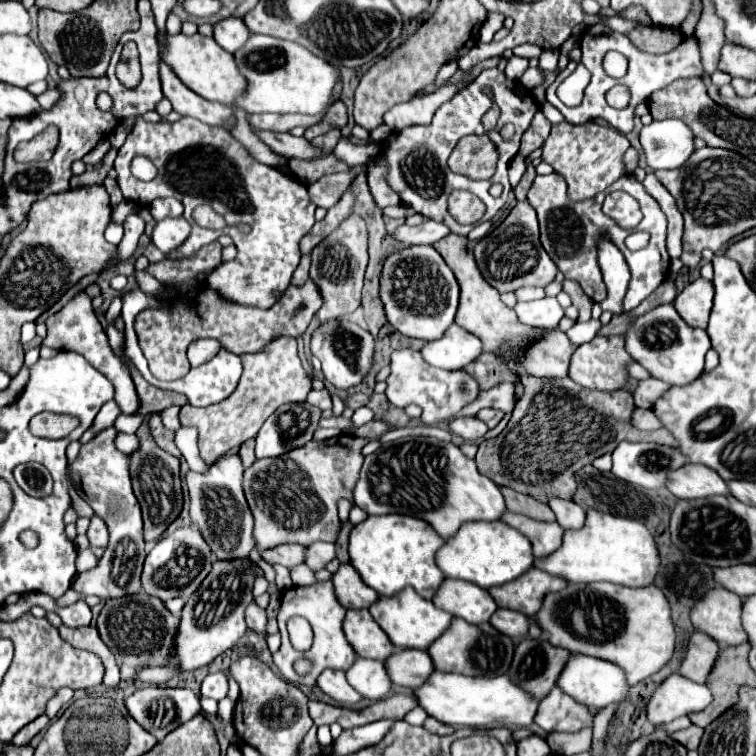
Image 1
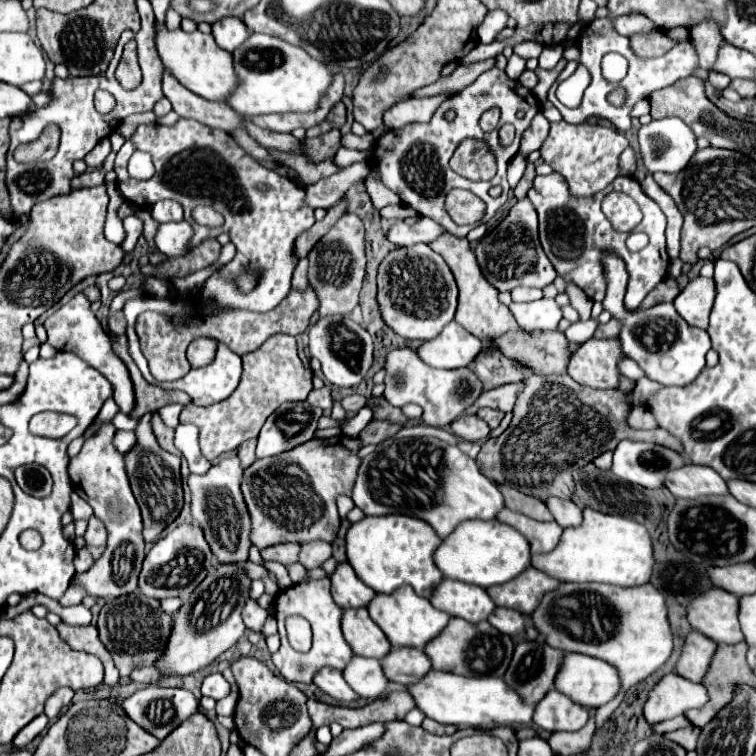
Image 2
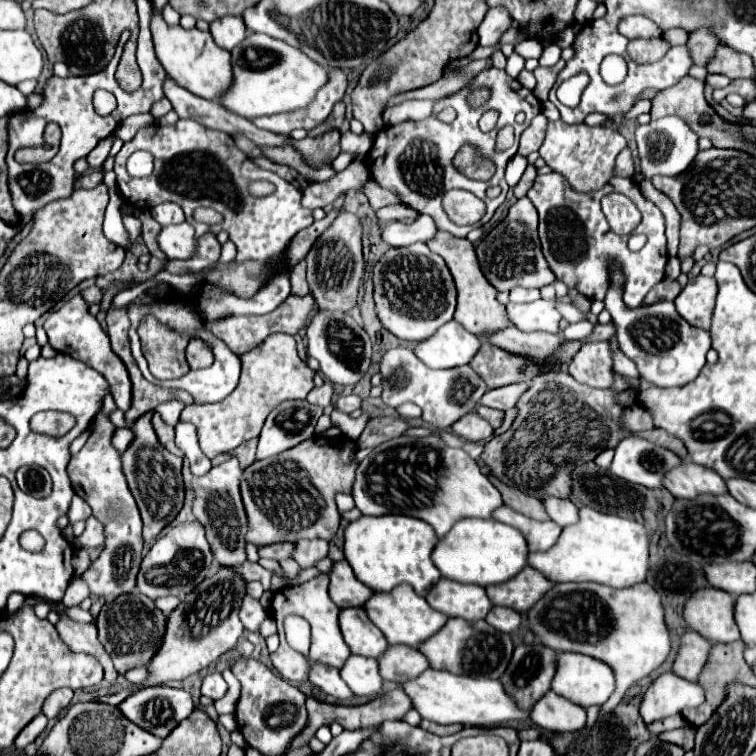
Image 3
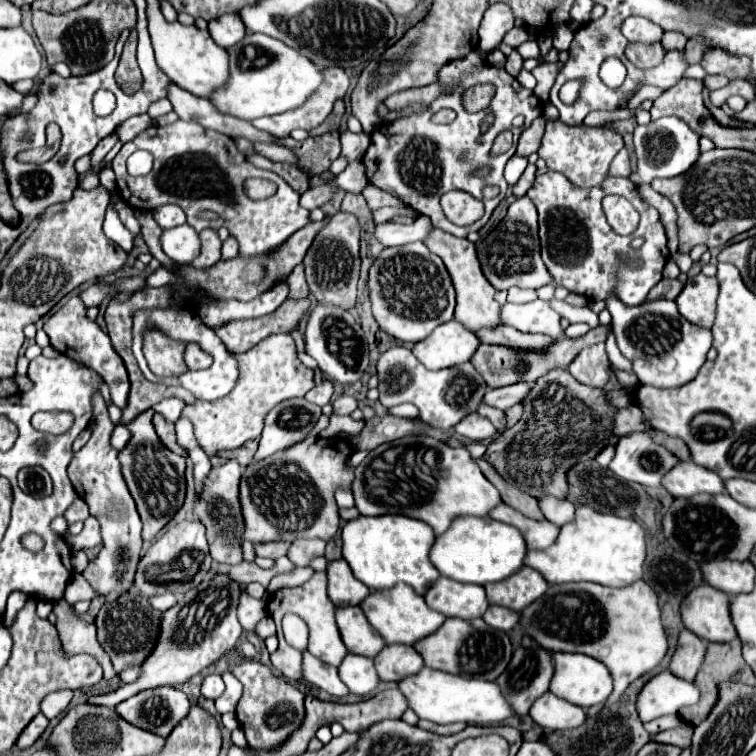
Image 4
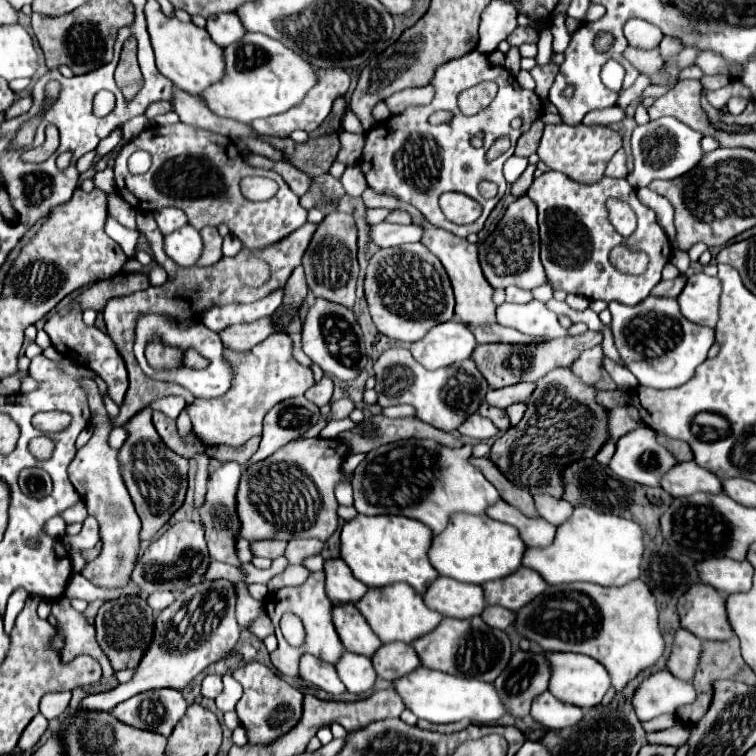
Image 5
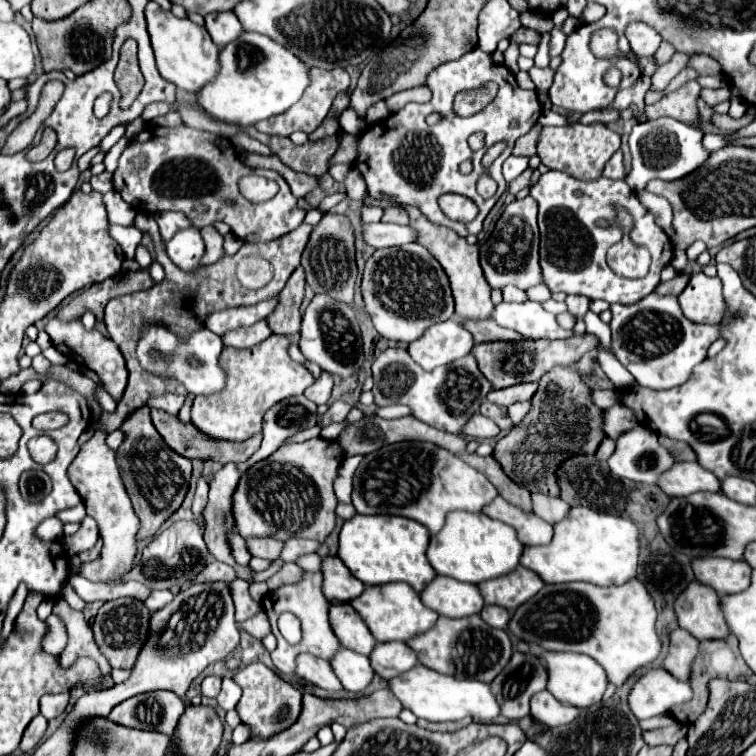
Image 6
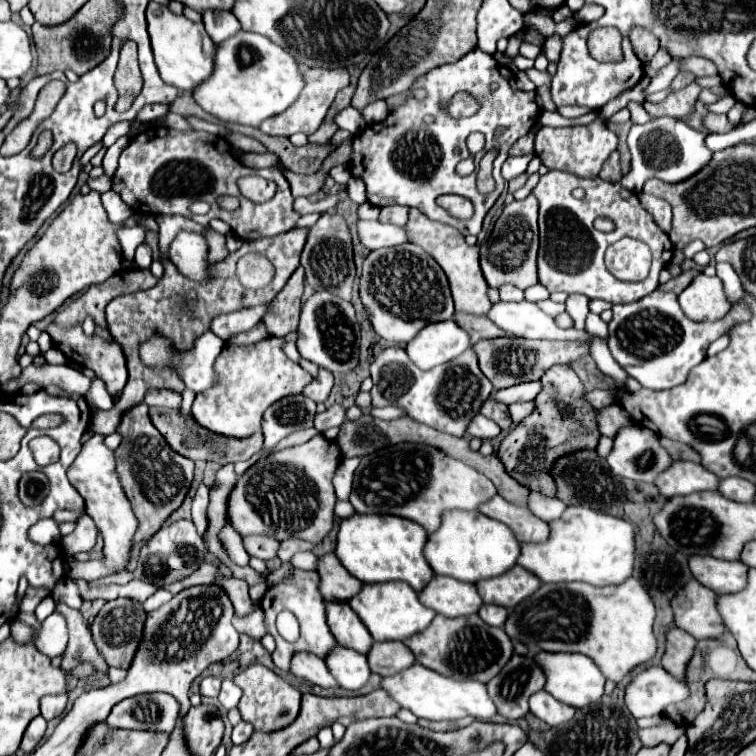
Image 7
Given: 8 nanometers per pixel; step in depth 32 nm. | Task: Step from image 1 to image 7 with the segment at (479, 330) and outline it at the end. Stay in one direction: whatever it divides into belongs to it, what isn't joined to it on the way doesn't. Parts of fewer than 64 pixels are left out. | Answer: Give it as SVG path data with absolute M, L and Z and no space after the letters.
M410 208L410 220L406 224L406 232L408 232L408 242L420 244L420 248L424 248L448 276L456 310L464 310L464 312L478 314L478 316L486 314L490 310L490 300L486 296L488 284L486 284L480 264L478 264L478 246L468 246L464 242L464 236L456 228L428 220L428 216L424 216L416 208Z

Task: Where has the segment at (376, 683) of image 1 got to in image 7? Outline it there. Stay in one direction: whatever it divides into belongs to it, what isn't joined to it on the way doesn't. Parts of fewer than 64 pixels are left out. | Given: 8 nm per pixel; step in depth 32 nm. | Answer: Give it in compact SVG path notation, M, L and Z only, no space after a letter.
M344 646L332 648L332 652L324 658L324 662L328 664L332 676L336 676L338 686L346 690L360 690L370 678L366 656L360 652L352 652L350 648Z

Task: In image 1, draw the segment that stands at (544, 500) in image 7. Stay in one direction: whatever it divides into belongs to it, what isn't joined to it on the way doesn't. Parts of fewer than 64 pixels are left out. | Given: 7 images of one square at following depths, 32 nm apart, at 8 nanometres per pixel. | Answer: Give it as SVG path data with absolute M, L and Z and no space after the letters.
M550 498L548 500L548 506L552 508L558 524L568 530L568 528L582 528L584 526L584 516L586 516L586 510L582 506L578 506L576 502L572 500L562 500L562 498Z

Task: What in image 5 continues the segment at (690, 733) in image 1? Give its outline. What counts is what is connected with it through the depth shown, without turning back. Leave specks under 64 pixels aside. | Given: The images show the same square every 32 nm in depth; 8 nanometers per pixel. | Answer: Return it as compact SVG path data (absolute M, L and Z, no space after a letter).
M674 724L672 728L658 730L658 732L648 732L648 744L668 744L668 746L680 746L688 742L690 728L684 724Z

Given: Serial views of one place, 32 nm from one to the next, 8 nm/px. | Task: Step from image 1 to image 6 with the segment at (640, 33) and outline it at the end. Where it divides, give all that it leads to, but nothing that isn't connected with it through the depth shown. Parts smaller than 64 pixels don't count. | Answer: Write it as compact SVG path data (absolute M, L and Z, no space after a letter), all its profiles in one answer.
M632 52L632 58L638 62L638 66L640 66L640 70L642 70L642 74L646 74L646 76L652 76L654 72L656 72L656 64L654 64L654 56L648 56L648 58L640 58L640 56L636 56L634 52Z

